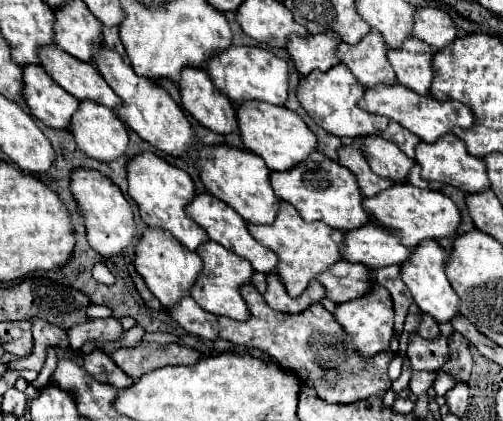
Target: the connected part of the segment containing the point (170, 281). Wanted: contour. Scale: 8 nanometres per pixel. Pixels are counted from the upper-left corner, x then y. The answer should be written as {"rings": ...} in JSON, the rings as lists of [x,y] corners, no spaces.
{"rings":[[[146,228],[142,232],[142,238],[136,244],[134,266],[136,272],[144,278],[148,290],[162,302],[164,308],[174,306],[180,298],[188,296],[194,280],[202,272],[200,256],[196,252],[186,250],[180,242],[176,242],[176,238],[170,232],[158,228]]]}

